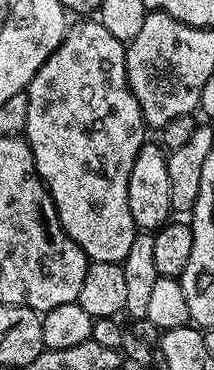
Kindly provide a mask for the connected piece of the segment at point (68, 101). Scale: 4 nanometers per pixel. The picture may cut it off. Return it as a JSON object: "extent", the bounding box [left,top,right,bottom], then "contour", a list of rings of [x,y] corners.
{"extent":[24,18,147,264],"contour":[[[82,18],[79,20],[82,20],[79,24],[71,23],[67,27],[66,36],[62,40],[61,46],[47,58],[44,66],[40,66],[40,70],[36,70],[30,87],[25,91],[28,98],[28,122],[26,123],[24,139],[32,150],[38,176],[46,183],[46,188],[50,191],[50,197],[56,206],[58,217],[68,234],[68,238],[72,238],[72,242],[76,242],[76,246],[80,246],[80,250],[84,250],[87,261],[121,264],[122,259],[132,247],[136,235],[136,227],[128,206],[128,178],[132,172],[132,164],[140,153],[142,144],[147,139],[146,128],[142,125],[144,117],[140,106],[126,81],[126,44],[121,40],[112,38],[112,34],[108,34],[108,30],[104,30],[104,26],[97,19]]]}

